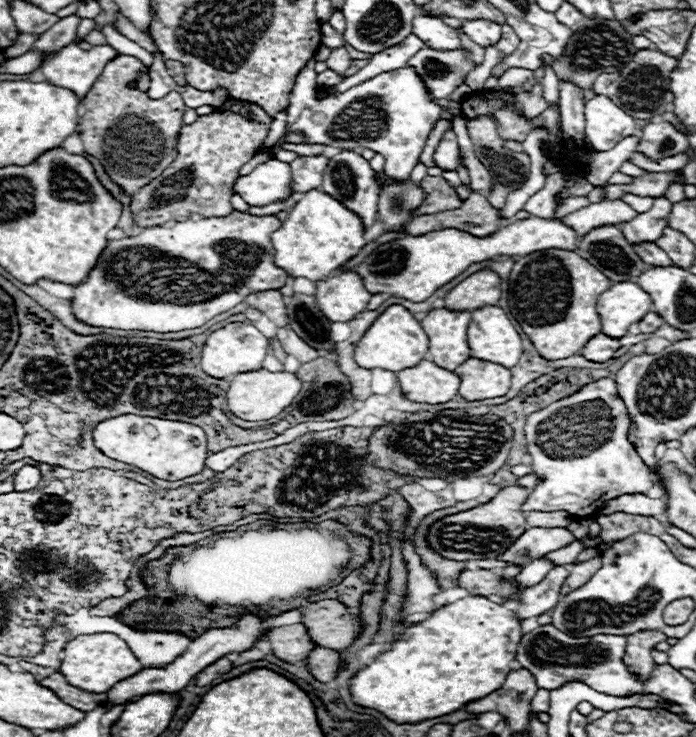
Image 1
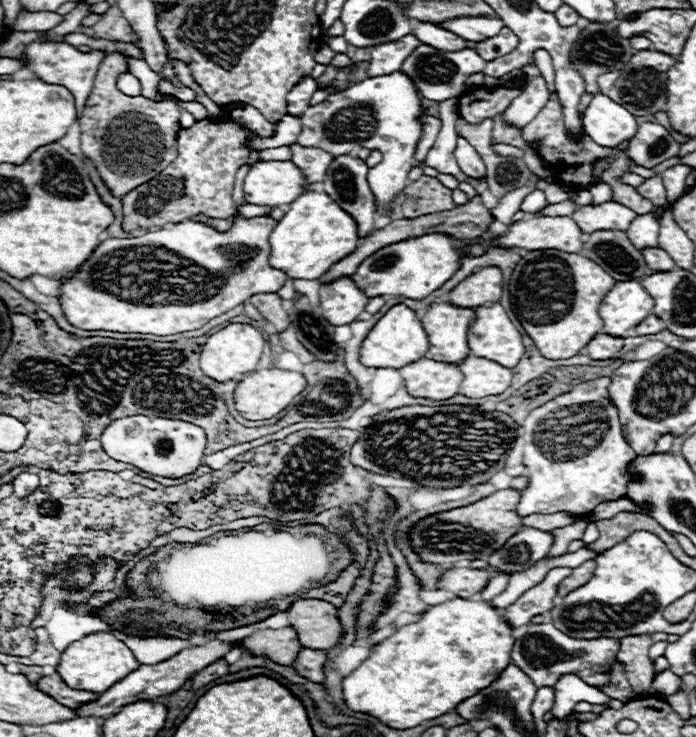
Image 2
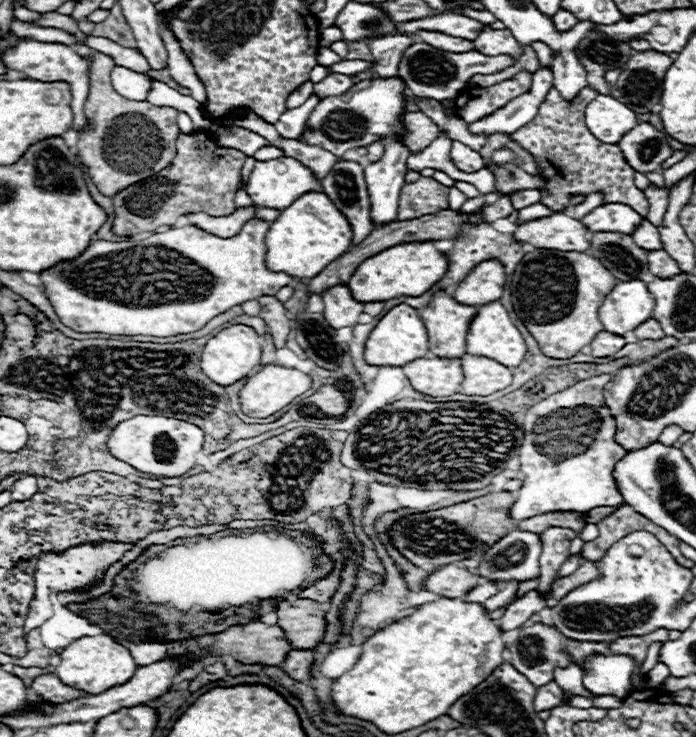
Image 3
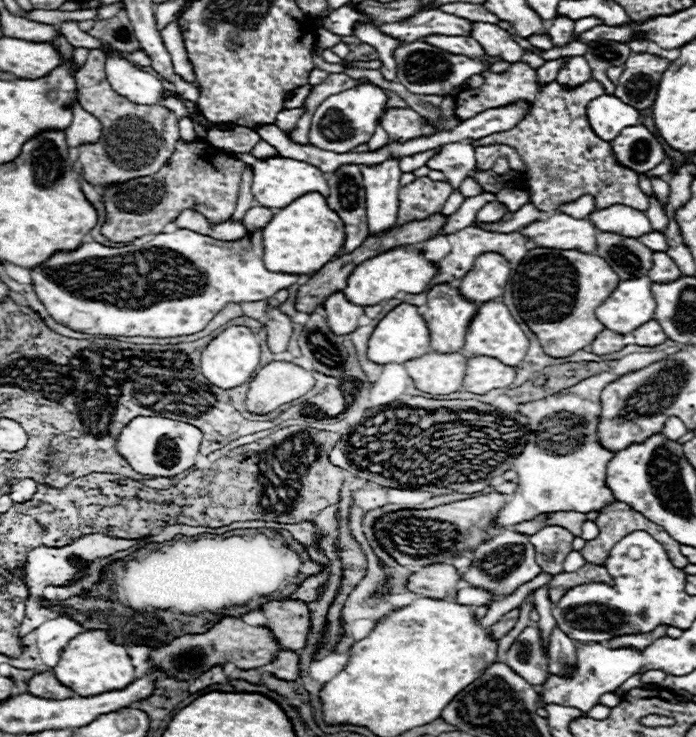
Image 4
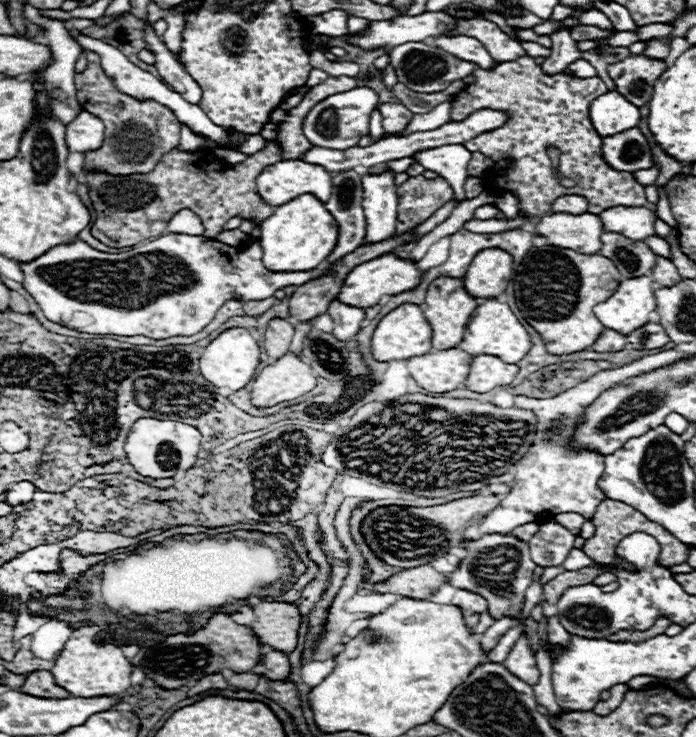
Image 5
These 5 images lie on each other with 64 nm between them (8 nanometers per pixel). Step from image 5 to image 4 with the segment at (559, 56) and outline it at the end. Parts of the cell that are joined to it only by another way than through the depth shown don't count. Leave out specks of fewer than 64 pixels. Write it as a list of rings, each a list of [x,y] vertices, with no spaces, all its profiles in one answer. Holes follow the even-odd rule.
[[[556,16],[552,20],[552,26],[548,28],[548,34],[552,36],[554,46],[564,46],[570,42],[570,36],[574,32],[574,20],[566,18],[566,16]],[[560,58],[560,60],[550,60],[550,62],[546,62],[544,66],[540,66],[540,68],[536,70],[536,80],[538,80],[538,84],[544,86],[544,84],[550,84],[552,80],[556,80],[556,74],[558,74],[562,62],[564,62],[564,58]]]

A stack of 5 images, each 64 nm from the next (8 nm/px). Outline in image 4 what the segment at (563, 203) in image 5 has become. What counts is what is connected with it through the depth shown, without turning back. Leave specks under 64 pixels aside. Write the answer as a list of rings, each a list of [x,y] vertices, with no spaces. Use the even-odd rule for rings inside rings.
[[[582,196],[574,202],[568,202],[568,204],[562,204],[560,206],[560,212],[568,214],[568,216],[576,216],[576,218],[586,218],[590,212],[594,212],[594,198],[592,196]]]

